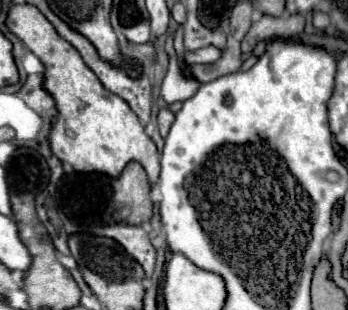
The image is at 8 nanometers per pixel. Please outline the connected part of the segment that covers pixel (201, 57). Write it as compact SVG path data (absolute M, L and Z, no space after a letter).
M206 47L206 49L200 49L200 51L188 52L184 54L184 62L188 63L212 63L220 57L220 51L218 47Z

